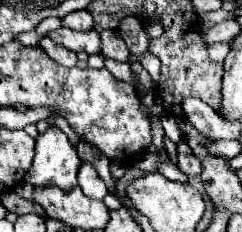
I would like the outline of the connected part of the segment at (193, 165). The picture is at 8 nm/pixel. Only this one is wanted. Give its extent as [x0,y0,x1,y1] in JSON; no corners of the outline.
[178,141,202,175]

